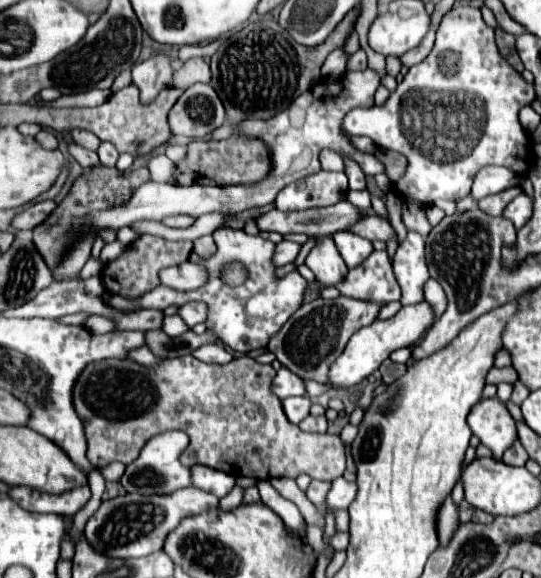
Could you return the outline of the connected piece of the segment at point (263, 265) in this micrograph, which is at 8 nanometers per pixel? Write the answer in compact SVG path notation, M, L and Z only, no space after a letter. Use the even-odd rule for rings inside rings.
M219 228L213 232L217 250L209 258L203 258L199 254L191 254L191 262L199 264L207 270L207 284L203 284L197 290L191 292L175 292L163 286L157 286L155 290L149 290L141 298L123 298L115 296L111 292L105 292L103 298L119 308L119 310L135 310L135 308L159 308L165 310L167 306L183 306L185 302L197 300L207 304L207 330L211 330L217 338L221 338L225 344L231 344L231 350L237 352L249 352L255 348L265 348L269 340L281 330L281 326L291 318L295 310L303 304L303 276L299 272L291 272L283 278L275 276L275 244L269 240L263 240L261 236L249 236L243 230L231 230L231 228ZM239 260L247 266L249 278L241 286L227 286L219 280L219 268L225 262Z

